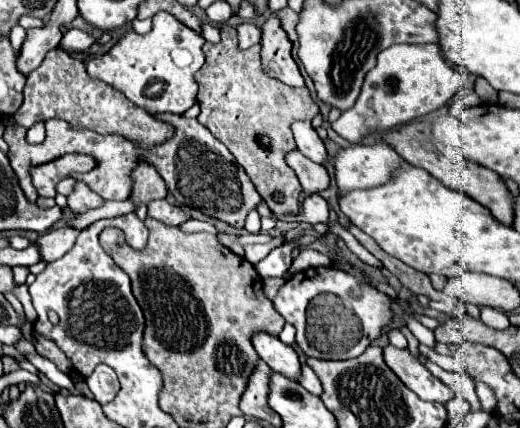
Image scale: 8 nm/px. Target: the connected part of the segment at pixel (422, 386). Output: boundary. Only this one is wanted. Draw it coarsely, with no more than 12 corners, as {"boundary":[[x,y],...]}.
{"boundary":[[384,347],[384,361],[420,399],[446,403],[450,387],[408,349]]}

